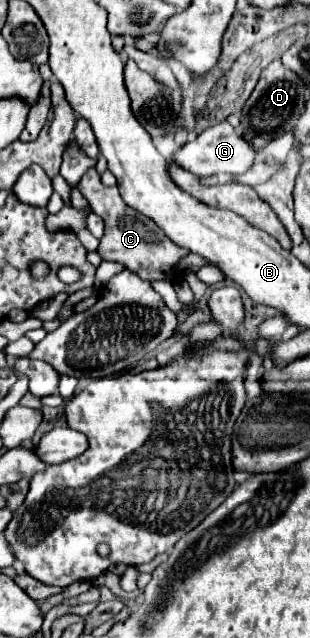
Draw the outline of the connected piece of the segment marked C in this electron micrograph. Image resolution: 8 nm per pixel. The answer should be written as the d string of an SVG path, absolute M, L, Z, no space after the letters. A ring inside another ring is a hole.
M90 169L76 187L84 195L84 199L90 203L92 211L104 219L106 231L104 231L104 237L100 239L100 247L98 247L98 253L102 255L104 261L124 263L130 271L134 271L144 281L170 281L170 283L178 281L178 275L176 275L178 263L180 263L180 259L184 259L190 253L188 249L180 249L178 245L172 245L172 241L166 237L166 233L152 219L148 219L142 213L136 213L136 209L128 207L122 201L118 187L102 185L96 169Z

